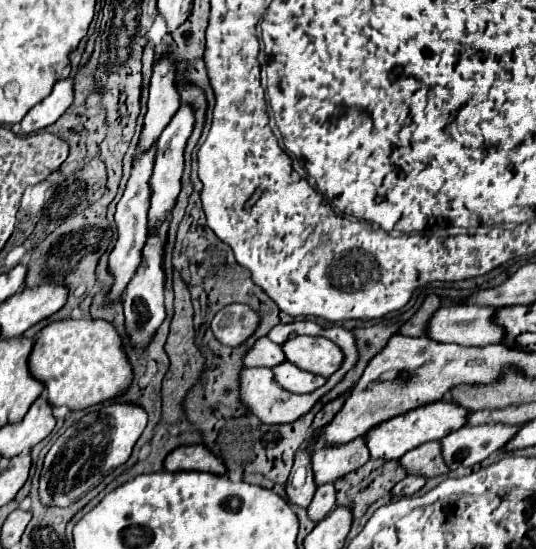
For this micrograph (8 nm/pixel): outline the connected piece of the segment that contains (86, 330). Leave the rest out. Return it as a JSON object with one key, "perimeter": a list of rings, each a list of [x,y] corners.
{"perimeter":[[[60,320],[48,324],[30,354],[30,370],[48,392],[52,406],[68,406],[68,410],[86,410],[94,404],[122,396],[134,378],[132,364],[124,352],[124,344],[116,328],[106,320]]]}

